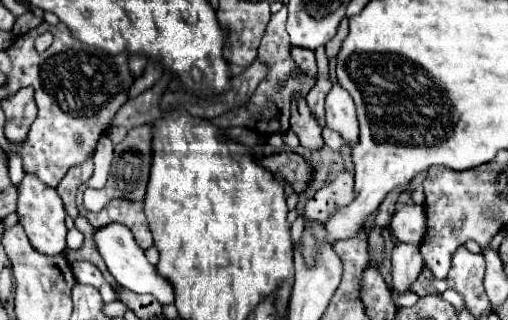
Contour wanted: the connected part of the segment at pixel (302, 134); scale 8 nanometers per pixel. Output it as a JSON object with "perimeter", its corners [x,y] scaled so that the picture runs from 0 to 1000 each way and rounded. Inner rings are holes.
{"perimeter":[[[600,303],[573,316],[573,403],[585,416],[596,459],[624,466],[636,453],[632,391],[624,384],[624,366],[612,353]]]}

